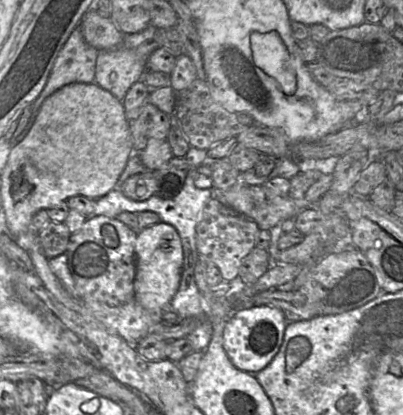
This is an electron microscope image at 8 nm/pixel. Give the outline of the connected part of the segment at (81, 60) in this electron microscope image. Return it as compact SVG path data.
M78 25L60 50L42 92L31 104L31 117L22 138L49 96L72 83L94 83L97 56L98 50L85 42Z

